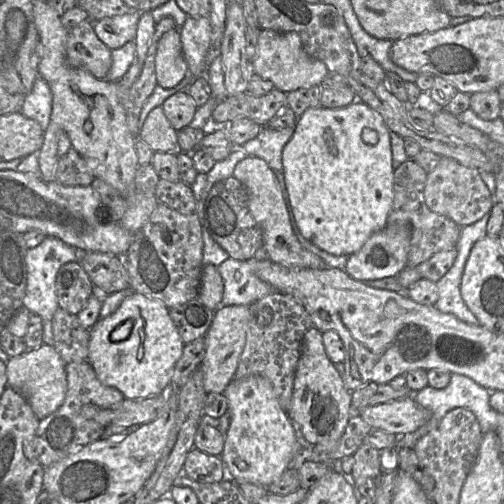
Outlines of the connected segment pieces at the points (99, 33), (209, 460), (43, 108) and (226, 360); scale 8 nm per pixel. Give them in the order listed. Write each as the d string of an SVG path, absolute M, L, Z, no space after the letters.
M129 12L94 22L93 30L98 39L110 50L134 40L141 12Z
M193 448L186 456L182 473L201 483L216 483L224 479L225 467L217 455Z
M38 77L31 91L25 97L20 113L30 119L37 121L43 131L46 131L52 112L52 93L45 80Z
M228 305L214 311L210 327L204 335L205 355L199 365L207 393L223 393L233 379L246 342L249 309L247 305Z

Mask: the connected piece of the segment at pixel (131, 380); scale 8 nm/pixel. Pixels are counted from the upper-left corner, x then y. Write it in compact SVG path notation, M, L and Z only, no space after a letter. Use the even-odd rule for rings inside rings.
M133 291L132 294L130 294L128 297L126 297L121 305L117 308L115 312L112 314L100 318L91 328L90 328L90 339L89 339L89 354L88 354L88 362L91 364L93 367L97 378L100 380L100 382L106 386L110 386L113 388L118 389L125 398L128 399L135 399L135 398L147 398L149 396L155 396L159 393L161 393L164 389L168 387L170 384L171 376L173 374L174 366L178 359L180 358L184 343L181 339L181 336L174 325L170 314L169 314L169 308L161 301L161 300L156 300L154 298L148 297L142 293L135 292ZM126 321L131 321L132 322L132 328L130 330L129 335L121 341L113 341L111 339L111 334L114 331L115 328L124 325Z

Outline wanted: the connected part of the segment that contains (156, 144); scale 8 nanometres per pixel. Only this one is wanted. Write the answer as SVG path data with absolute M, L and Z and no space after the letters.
M159 106L148 114L140 130L139 138L154 152L179 153L177 133L167 120L162 107Z

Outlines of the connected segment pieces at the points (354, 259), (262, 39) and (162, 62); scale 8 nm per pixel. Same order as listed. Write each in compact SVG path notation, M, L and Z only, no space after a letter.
M409 224L386 225L382 230L372 234L358 252L348 257L345 271L352 278L362 282L396 277L399 272L407 267L411 234Z
M267 29L260 30L257 54L251 63L251 68L253 74L271 81L276 89L284 93L321 85L328 73L328 69L322 61L310 57L305 52L298 33L276 32Z
M172 29L161 37L155 56L157 84L165 89L176 87L188 75L182 52L179 29Z

